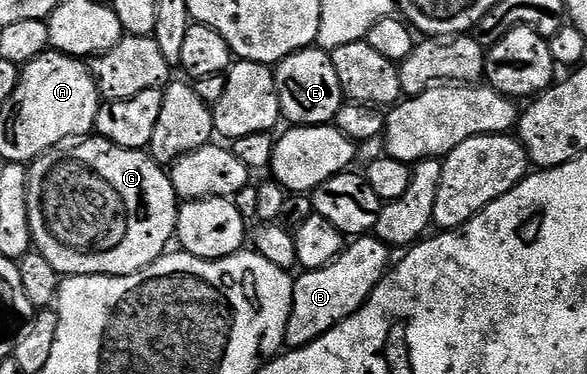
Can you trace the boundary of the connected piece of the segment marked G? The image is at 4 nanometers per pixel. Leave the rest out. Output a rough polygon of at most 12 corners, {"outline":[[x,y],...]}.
{"outline":[[98,134],[27,169],[31,239],[128,276],[176,239],[168,169]]}

